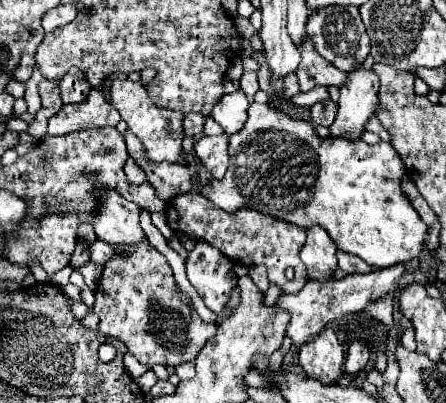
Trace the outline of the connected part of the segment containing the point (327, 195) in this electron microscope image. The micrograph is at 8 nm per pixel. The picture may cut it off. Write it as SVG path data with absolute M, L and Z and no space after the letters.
M251 103L243 129L233 137L229 137L229 169L222 180L213 179L202 165L198 170L196 165L200 163L199 160L185 151L183 151L183 157L187 165L180 163L153 165L143 159L141 141L131 131L125 133L125 141L127 141L129 155L147 173L147 181L155 187L157 195L163 201L171 201L173 195L189 193L194 179L197 178L199 192L203 193L209 201L213 201L217 207L221 207L223 211L233 213L245 207L245 209L255 209L259 213L277 217L281 221L289 221L301 229L319 225L329 233L337 249L345 253L353 253L361 257L365 263L379 269L391 267L395 263L407 263L413 257L419 257L425 245L427 225L421 221L421 217L417 215L417 211L401 191L401 177L405 173L405 165L391 143L381 141L377 145L367 145L363 139L359 141L347 141L339 137L321 139L311 123L293 119L285 111L279 111L277 107L271 107L267 103Z

